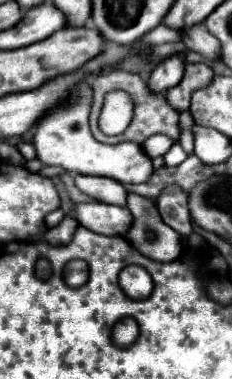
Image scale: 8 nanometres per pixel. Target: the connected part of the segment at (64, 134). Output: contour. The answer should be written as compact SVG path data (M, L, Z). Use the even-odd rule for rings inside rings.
M84 83L78 87L78 97L70 103L72 107L70 105L58 107L36 125L34 147L38 151L38 159L44 165L58 165L68 173L100 175L120 183L144 183L154 171L152 159L144 153L144 149L138 143L116 143L116 145L98 143L88 127L90 103L92 103L92 89L88 83Z

